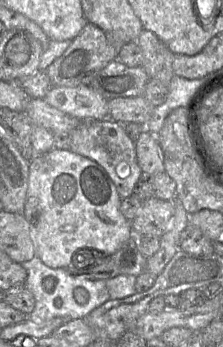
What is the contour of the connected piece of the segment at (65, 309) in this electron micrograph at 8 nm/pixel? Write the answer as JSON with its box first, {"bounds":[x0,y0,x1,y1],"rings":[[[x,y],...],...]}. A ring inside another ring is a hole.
{"bounds":[21,256,110,321],"rings":[[[38,256],[21,263],[27,272],[26,288],[35,299],[33,311],[27,316],[33,321],[44,321],[53,318],[84,319],[93,310],[110,300],[105,280],[90,280],[73,274],[68,268],[53,269],[46,266]],[[54,278],[54,287],[51,291],[45,288],[45,280]]]}

